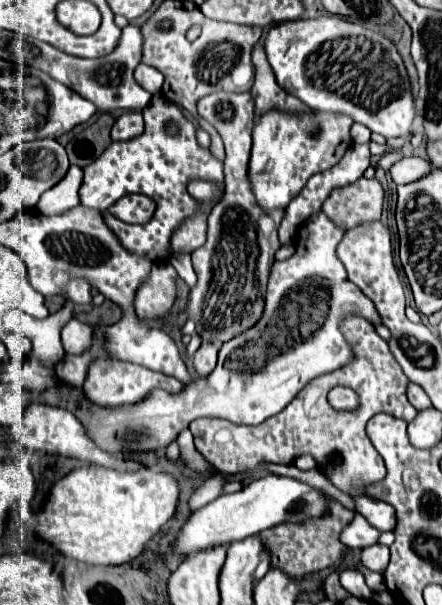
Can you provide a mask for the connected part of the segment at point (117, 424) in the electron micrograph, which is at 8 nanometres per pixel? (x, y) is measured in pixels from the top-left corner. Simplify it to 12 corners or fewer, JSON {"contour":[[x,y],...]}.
{"contour":[[313,214],[259,324],[181,392],[99,406],[57,384],[107,454],[165,450],[195,418],[257,426],[351,360],[345,314],[381,324]]}

